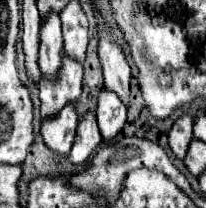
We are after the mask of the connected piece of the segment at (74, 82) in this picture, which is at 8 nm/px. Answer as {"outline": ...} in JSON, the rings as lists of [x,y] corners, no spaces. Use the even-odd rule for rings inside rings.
{"outline":[[[63,52],[59,76],[55,76],[55,80],[47,80],[47,76],[41,76],[39,80],[41,116],[45,118],[57,114],[65,104],[77,102],[81,96],[81,78],[83,78],[81,64],[75,64],[75,60],[71,60],[71,56]]]}

